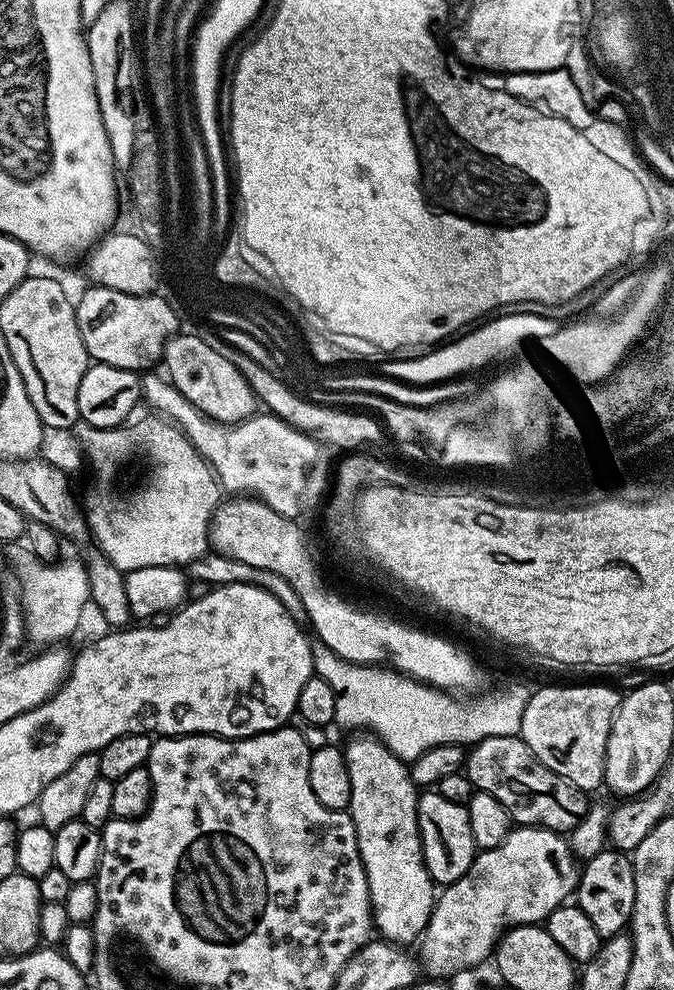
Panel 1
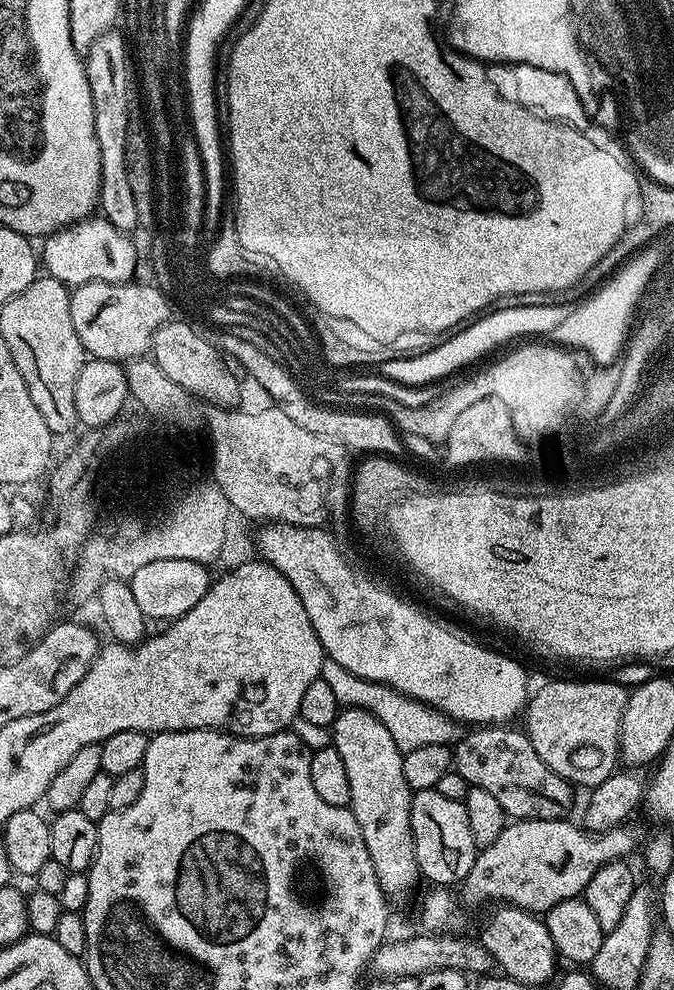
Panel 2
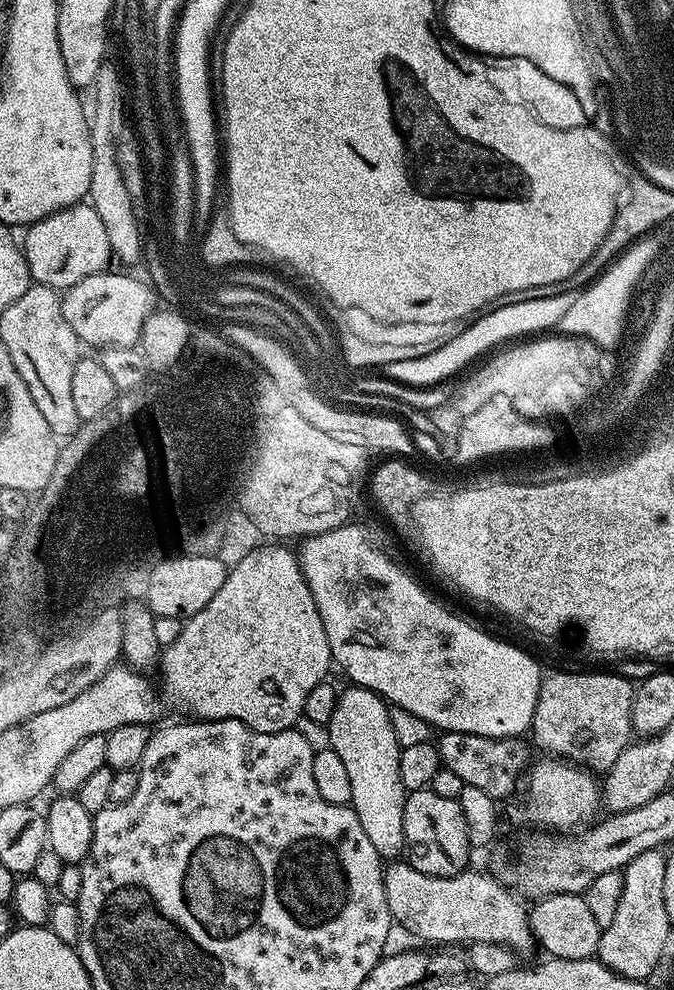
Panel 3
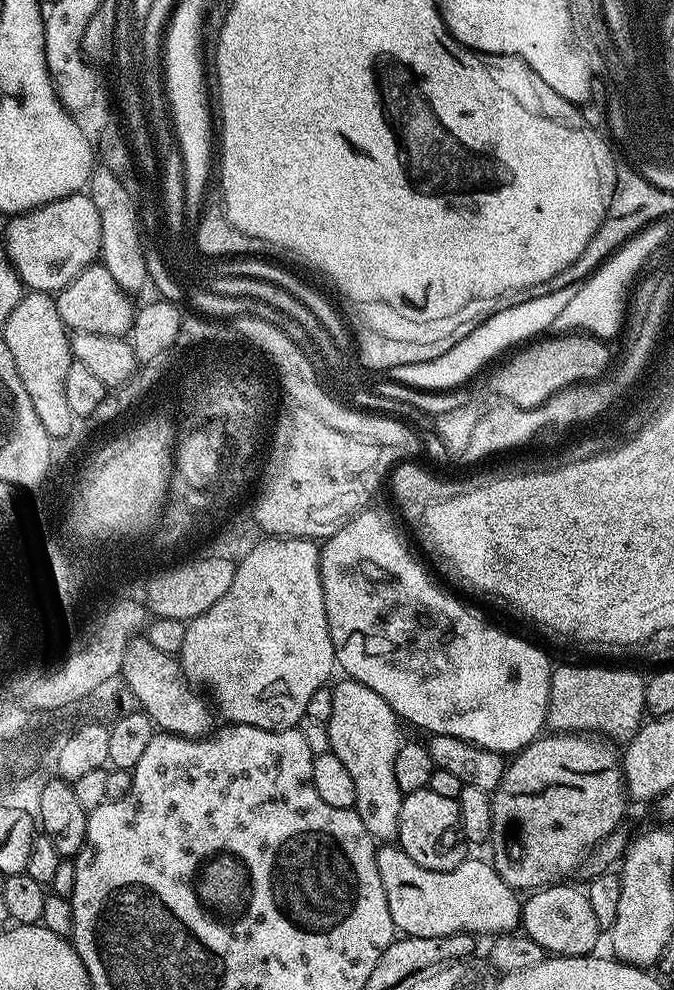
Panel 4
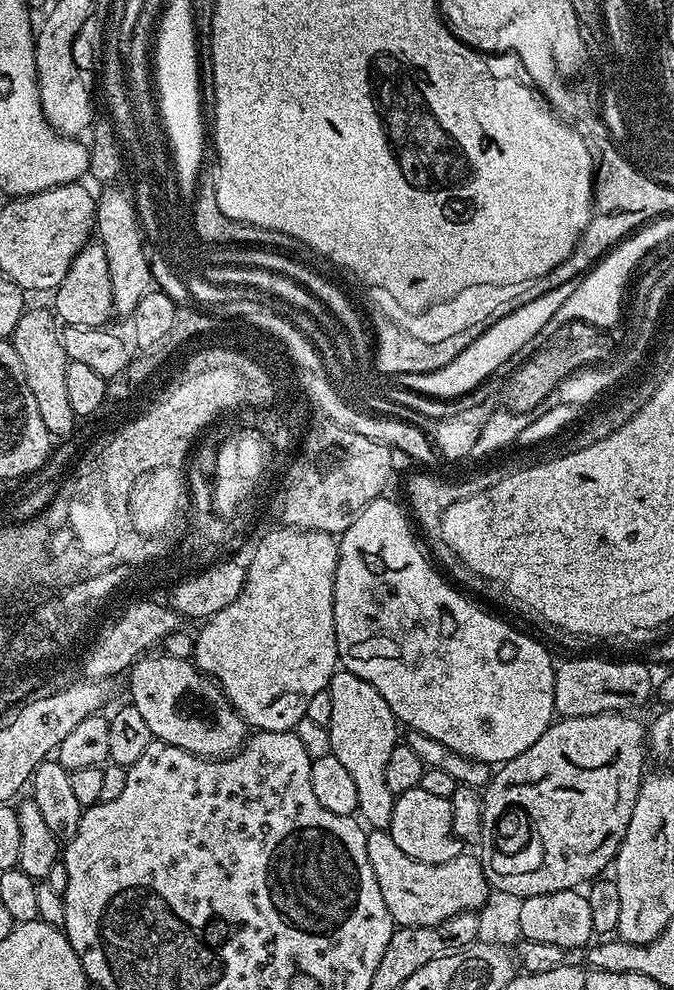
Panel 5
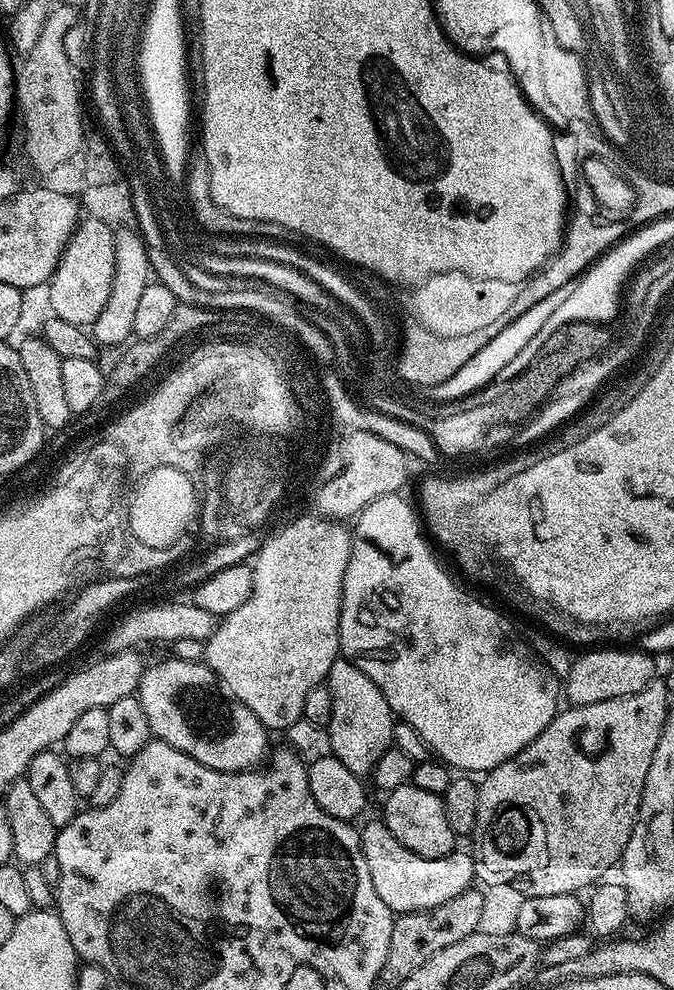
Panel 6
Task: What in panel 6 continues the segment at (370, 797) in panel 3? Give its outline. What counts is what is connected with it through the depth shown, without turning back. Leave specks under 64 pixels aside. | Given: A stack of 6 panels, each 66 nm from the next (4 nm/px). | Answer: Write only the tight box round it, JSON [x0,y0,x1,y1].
[326,658,394,778]

